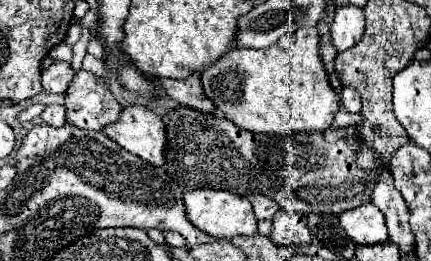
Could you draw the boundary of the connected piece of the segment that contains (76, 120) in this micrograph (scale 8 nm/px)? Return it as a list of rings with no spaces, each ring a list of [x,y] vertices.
[[[85,70],[75,74],[75,78],[65,94],[65,108],[67,108],[67,122],[71,122],[77,128],[85,128],[85,130],[103,130],[107,124],[117,122],[119,114],[121,114],[121,106],[113,98],[107,84],[101,78],[97,78],[95,74],[85,72]]]

